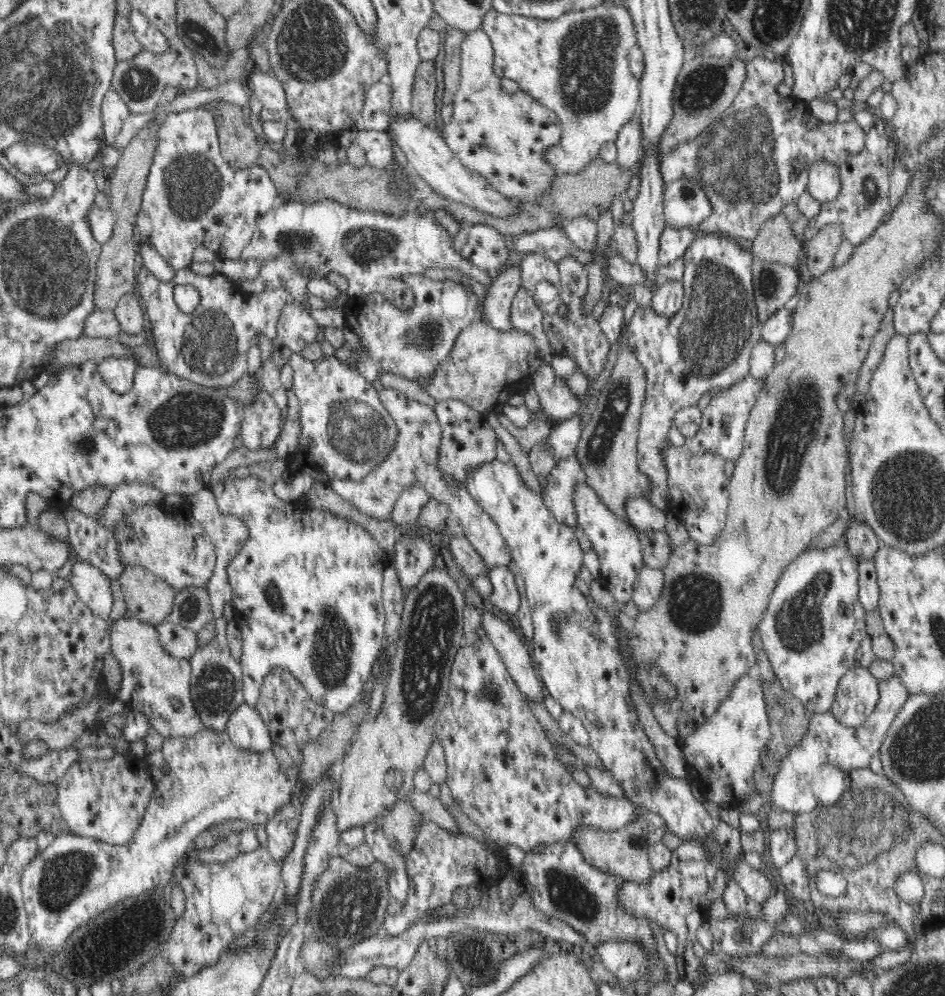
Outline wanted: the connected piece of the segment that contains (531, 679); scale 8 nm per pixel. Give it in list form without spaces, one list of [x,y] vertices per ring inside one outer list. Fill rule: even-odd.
[[[490,611],[481,614],[481,626],[492,641],[510,676],[517,683],[527,701],[540,701],[542,698],[541,681],[537,678],[535,666],[529,654],[529,646],[525,639],[498,616]]]

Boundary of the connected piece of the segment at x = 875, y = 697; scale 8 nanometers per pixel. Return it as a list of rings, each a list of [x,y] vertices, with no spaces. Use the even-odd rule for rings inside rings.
[[[851,667],[836,688],[831,714],[848,727],[861,726],[879,701],[879,680],[868,668]]]

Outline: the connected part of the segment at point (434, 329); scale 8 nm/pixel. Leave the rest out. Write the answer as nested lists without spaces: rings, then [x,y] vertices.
[[[422,273],[406,274],[401,280],[410,286],[416,297],[412,310],[400,310],[382,293],[368,293],[349,298],[344,305],[346,326],[359,338],[361,351],[348,349],[348,342],[336,347],[336,358],[349,367],[357,364],[357,372],[368,382],[379,385],[380,374],[395,374],[426,387],[433,378],[440,362],[446,360],[463,328],[478,320],[479,299],[472,293],[469,282],[432,281]]]

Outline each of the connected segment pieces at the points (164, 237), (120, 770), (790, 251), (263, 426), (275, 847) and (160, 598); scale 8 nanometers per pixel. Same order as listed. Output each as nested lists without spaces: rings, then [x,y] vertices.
[[[209,108],[168,113],[157,128],[157,146],[142,194],[141,211],[136,224],[142,241],[148,242],[174,269],[189,268],[193,251],[203,247],[226,259],[240,259],[251,242],[254,231],[266,214],[278,202],[277,188],[264,168],[252,164],[244,169],[233,169],[222,157],[216,119]]]
[[[121,755],[112,760],[76,762],[61,777],[55,802],[69,832],[112,845],[131,841],[156,789],[146,764]]]
[[[782,212],[765,221],[756,238],[746,246],[753,258],[780,262],[786,266],[802,264],[802,242],[796,239]]]
[[[261,390],[251,403],[246,403],[241,410],[243,445],[250,450],[269,449],[281,431],[281,410],[265,390]]]
[[[290,803],[280,807],[276,814],[265,824],[267,832],[267,849],[279,866],[294,844],[298,830],[299,813]]]
[[[137,565],[127,566],[118,579],[127,610],[138,620],[157,625],[168,619],[176,590],[166,581]]]

